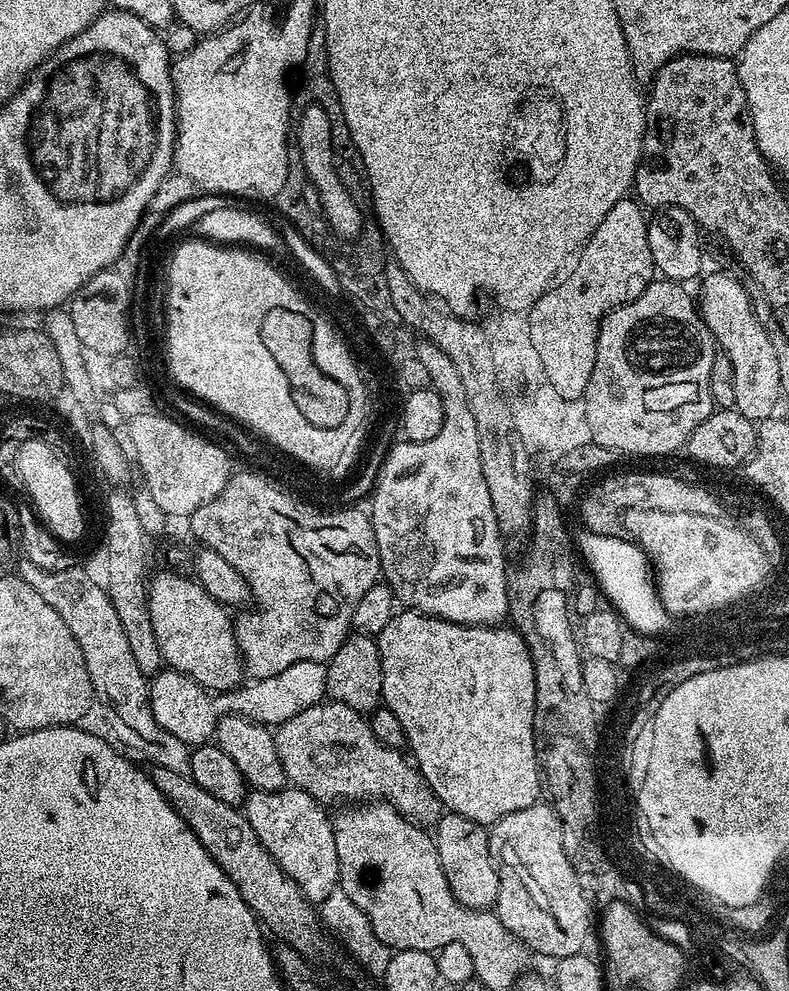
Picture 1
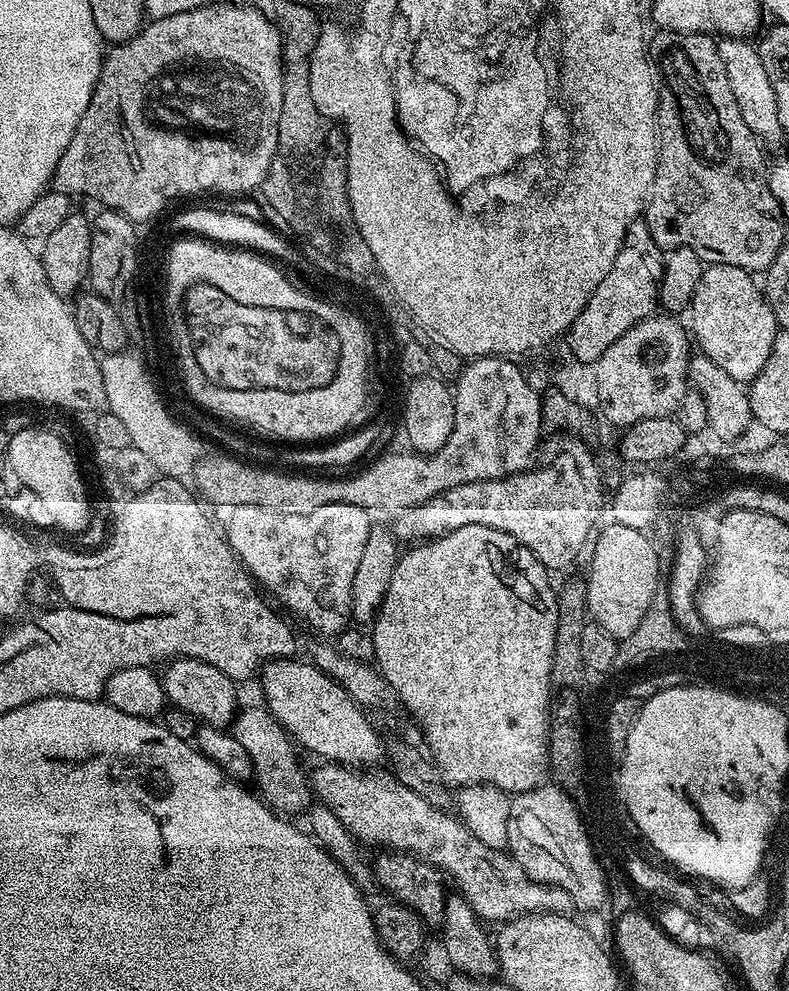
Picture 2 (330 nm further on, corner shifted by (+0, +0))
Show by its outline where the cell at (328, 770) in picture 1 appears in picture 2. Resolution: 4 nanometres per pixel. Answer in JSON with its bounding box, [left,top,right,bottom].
[310,762,574,922]

